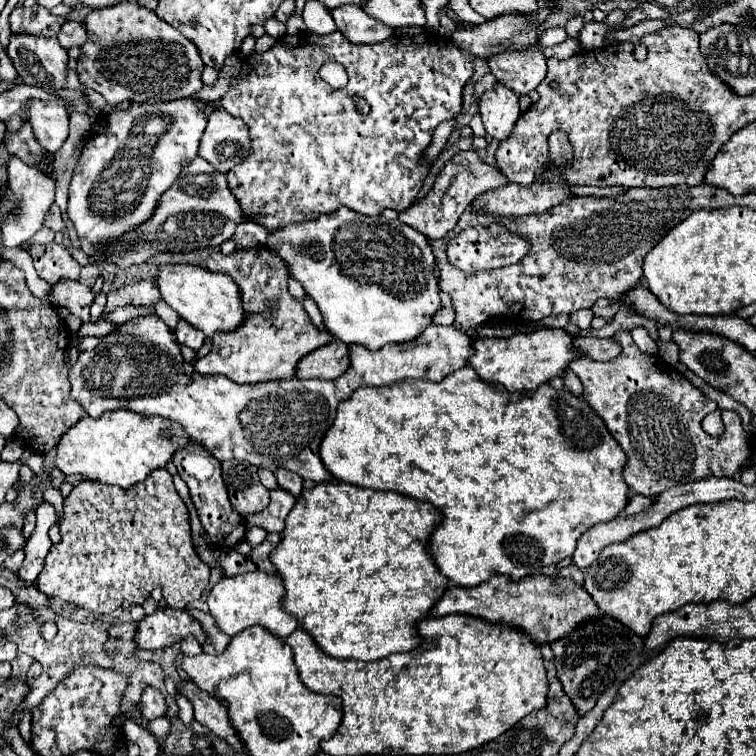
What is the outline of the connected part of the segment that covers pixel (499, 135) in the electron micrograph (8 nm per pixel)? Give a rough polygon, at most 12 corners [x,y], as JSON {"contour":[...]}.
{"contour":[[498,81],[480,97],[490,137],[506,139],[520,117],[518,95]]}

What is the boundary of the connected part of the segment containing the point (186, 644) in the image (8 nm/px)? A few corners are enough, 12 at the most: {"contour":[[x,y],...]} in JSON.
{"contour":[[196,637],[180,641],[180,651],[184,655],[200,655],[202,645]]}

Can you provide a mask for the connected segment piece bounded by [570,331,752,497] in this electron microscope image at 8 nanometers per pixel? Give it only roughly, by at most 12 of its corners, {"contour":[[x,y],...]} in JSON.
{"contour":[[628,331],[570,369],[624,449],[632,493],[752,465],[736,411]]}

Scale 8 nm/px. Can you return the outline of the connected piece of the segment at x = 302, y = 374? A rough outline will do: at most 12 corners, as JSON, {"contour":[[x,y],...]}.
{"contour":[[332,343],[308,353],[298,379],[334,379],[348,369],[348,345]]}

